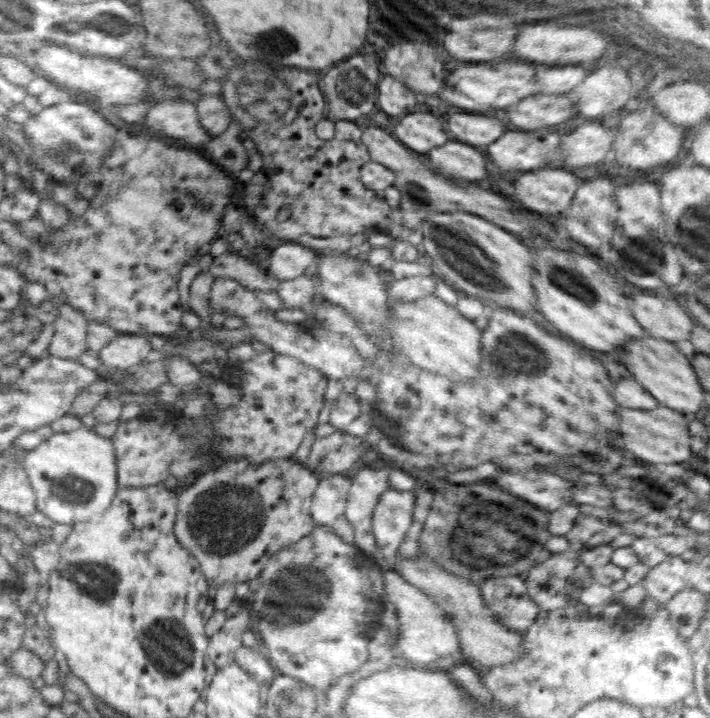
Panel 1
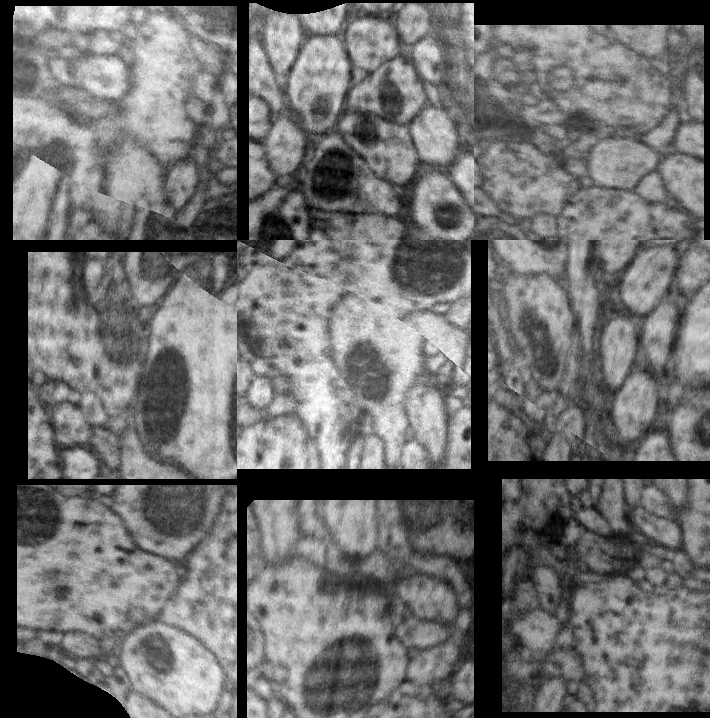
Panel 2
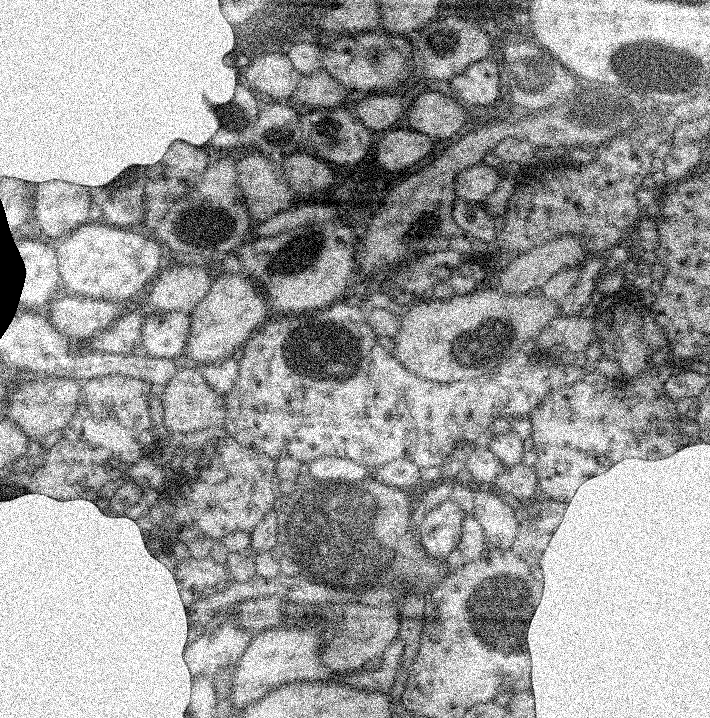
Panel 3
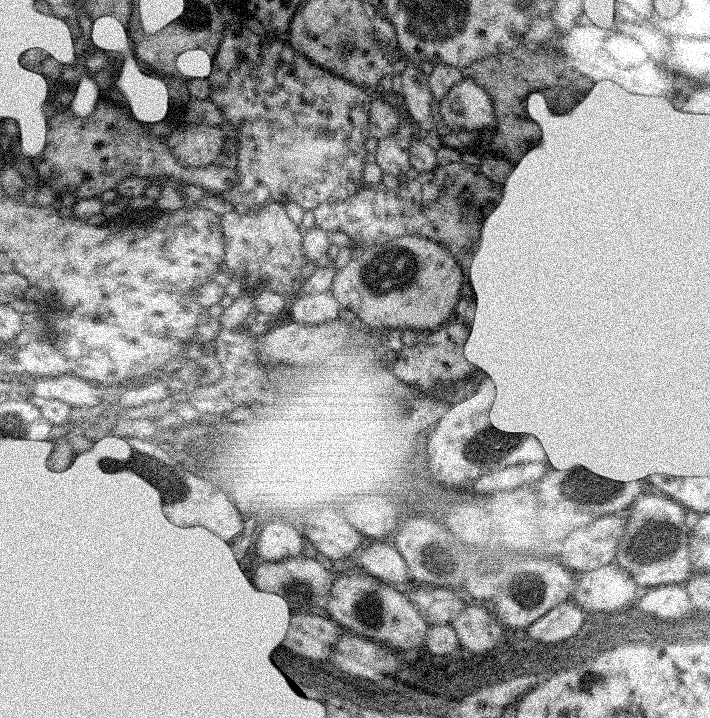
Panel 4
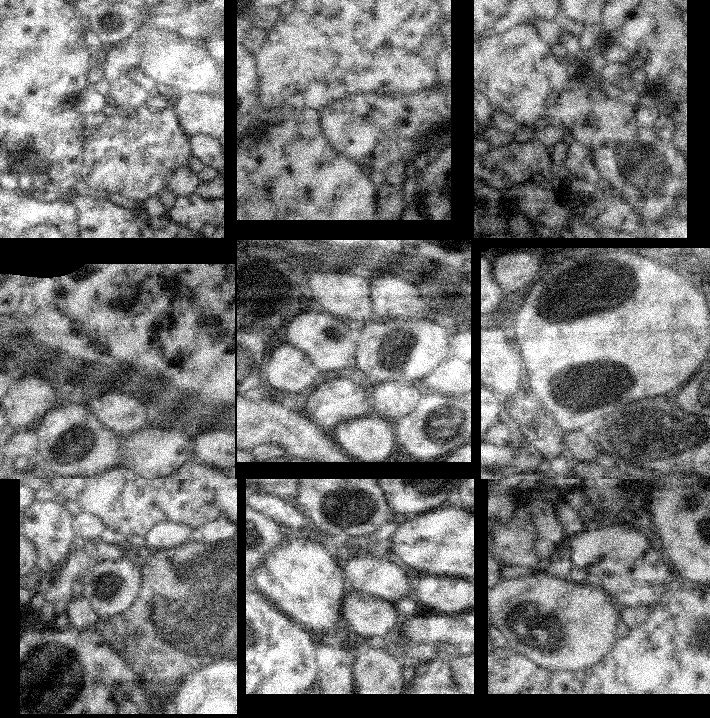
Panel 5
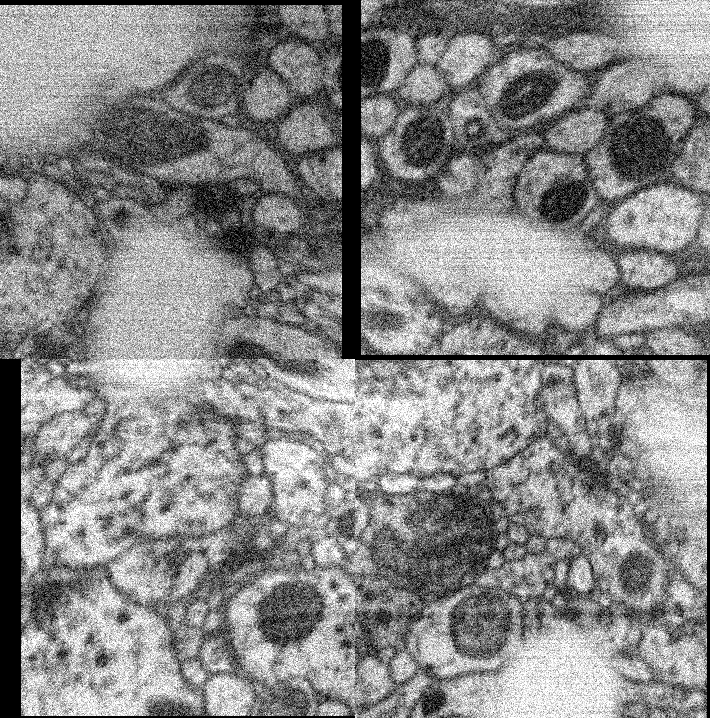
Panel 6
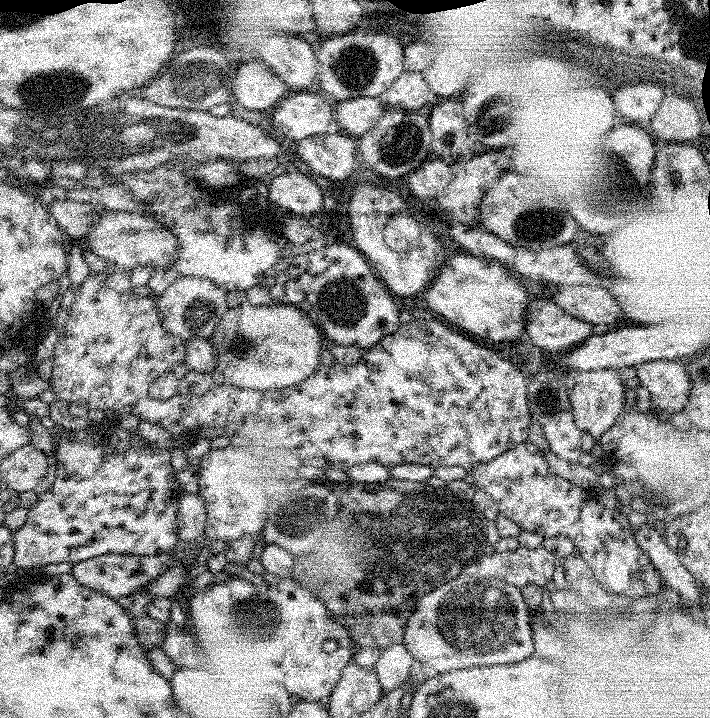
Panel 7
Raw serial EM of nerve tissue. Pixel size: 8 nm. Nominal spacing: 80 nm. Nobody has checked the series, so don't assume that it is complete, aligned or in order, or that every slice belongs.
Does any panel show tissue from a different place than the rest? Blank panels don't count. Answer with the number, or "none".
none

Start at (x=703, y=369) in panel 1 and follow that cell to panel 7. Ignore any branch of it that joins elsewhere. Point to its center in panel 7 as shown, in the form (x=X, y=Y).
(x=548, y=327)

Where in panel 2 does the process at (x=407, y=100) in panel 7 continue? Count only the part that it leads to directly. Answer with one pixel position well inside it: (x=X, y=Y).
(x=694, y=268)

